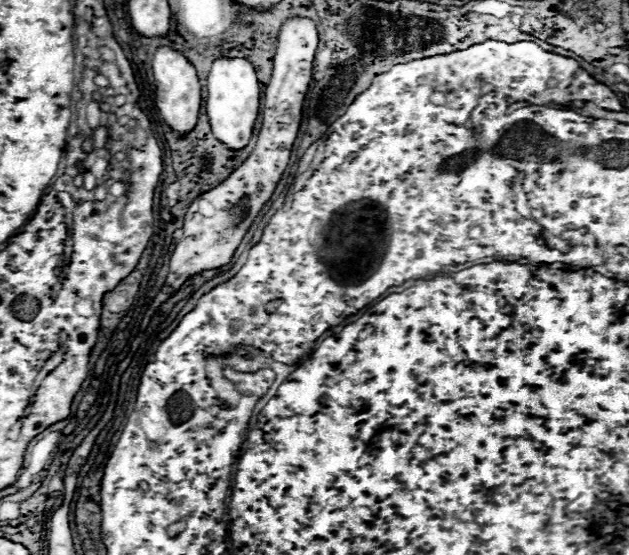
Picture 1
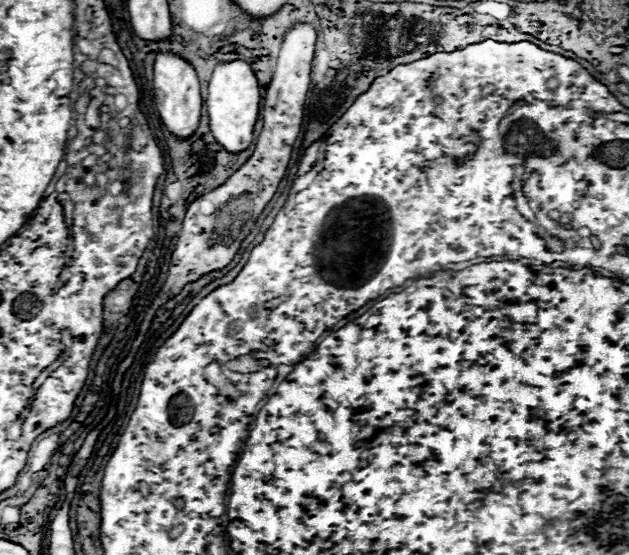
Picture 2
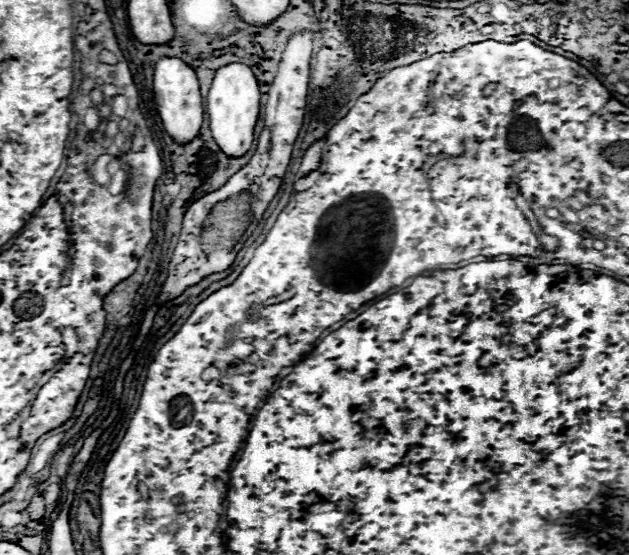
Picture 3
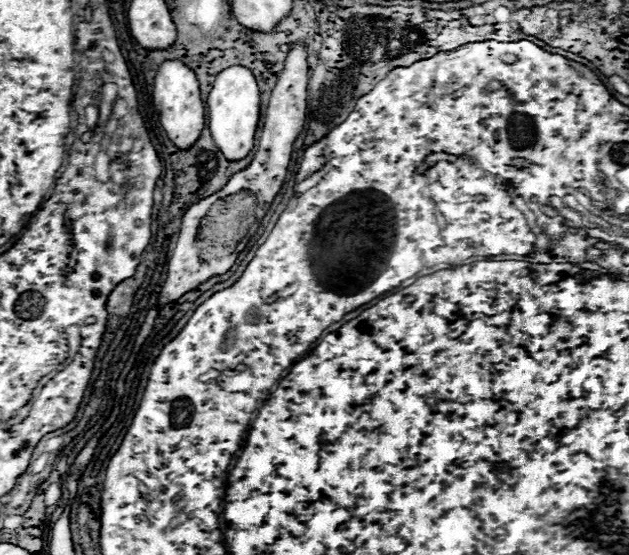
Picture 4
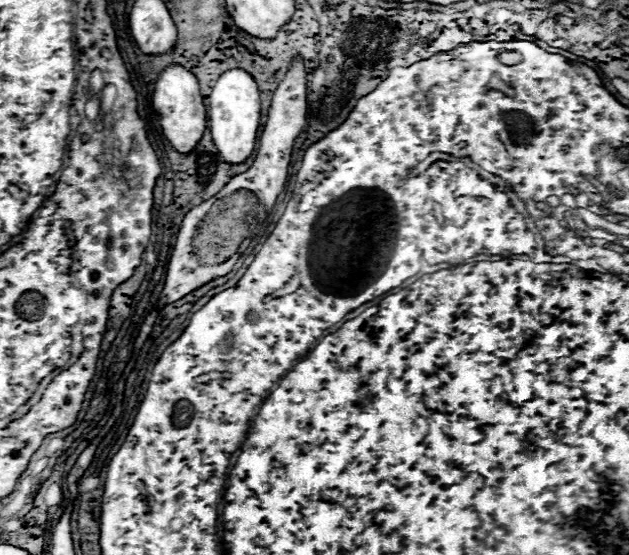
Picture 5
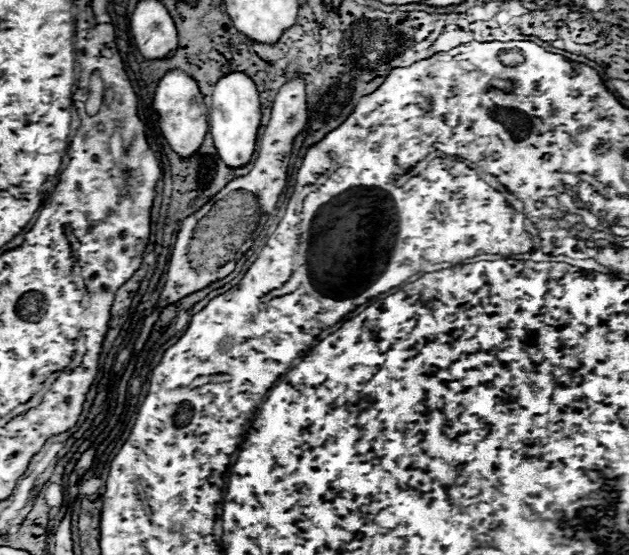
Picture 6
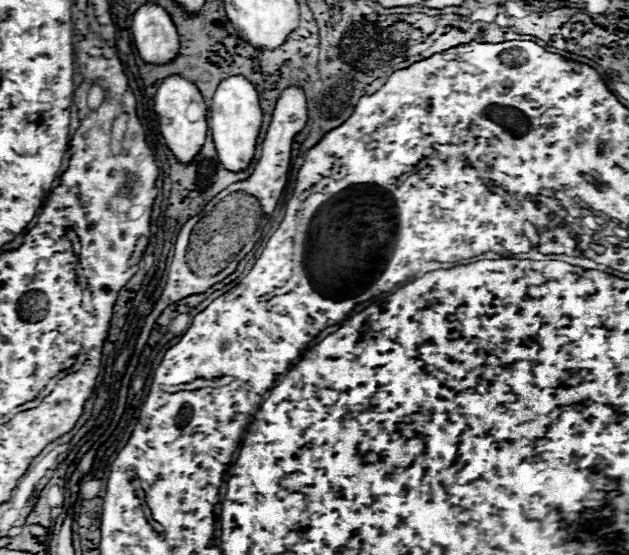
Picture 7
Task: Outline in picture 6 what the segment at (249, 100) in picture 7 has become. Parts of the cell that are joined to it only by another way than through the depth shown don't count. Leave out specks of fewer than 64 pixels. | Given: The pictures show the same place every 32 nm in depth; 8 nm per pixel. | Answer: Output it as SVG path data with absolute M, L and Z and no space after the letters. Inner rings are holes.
M230 72L216 82L210 100L212 102L208 110L208 130L212 134L216 150L220 152L220 158L224 160L224 164L232 168L244 166L254 154L260 118L262 118L256 84L244 72Z

